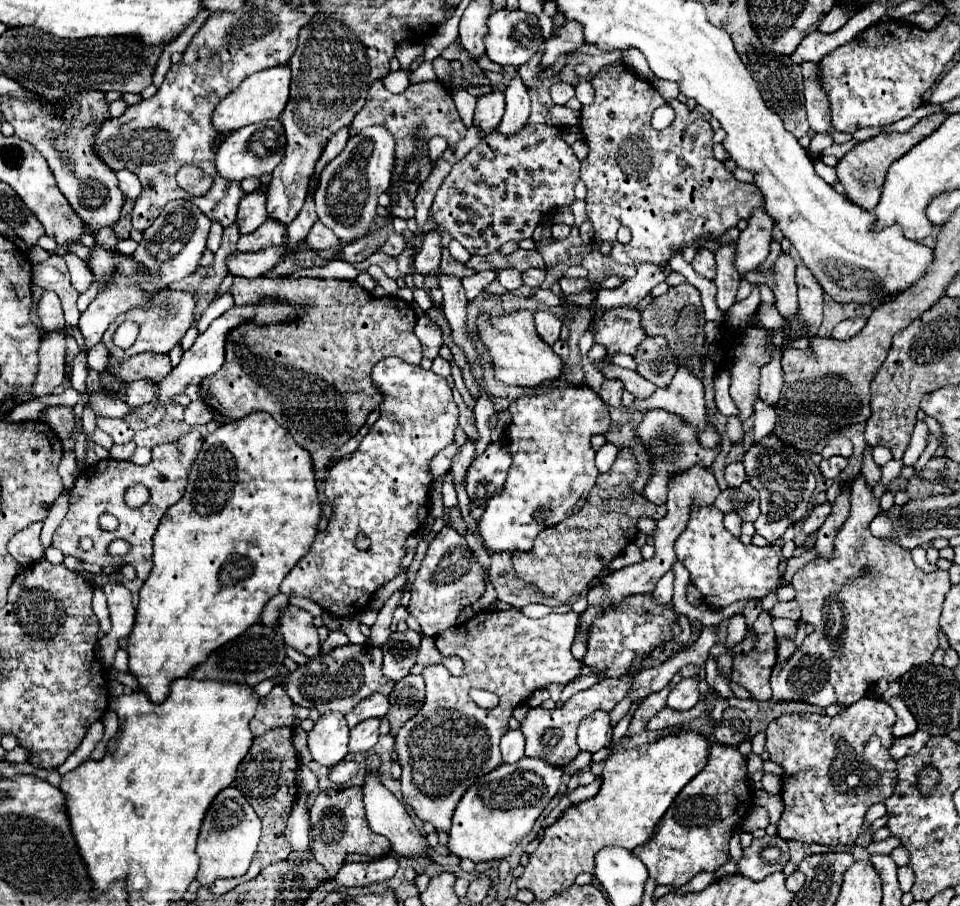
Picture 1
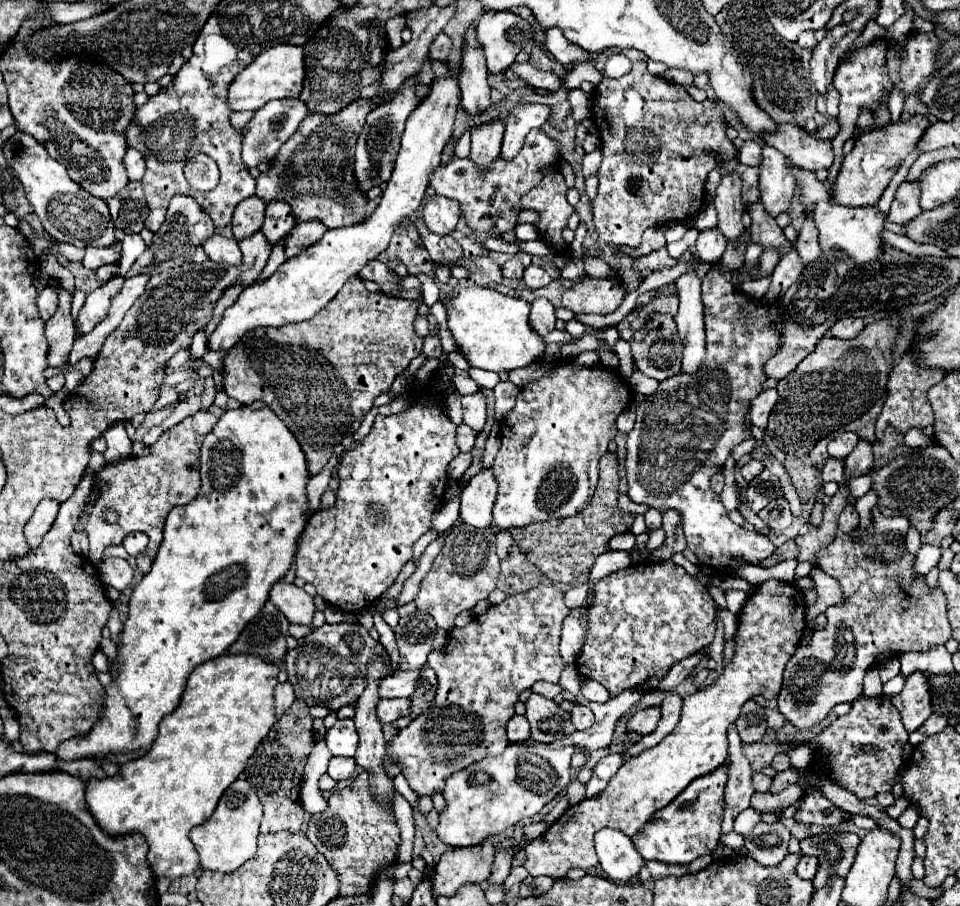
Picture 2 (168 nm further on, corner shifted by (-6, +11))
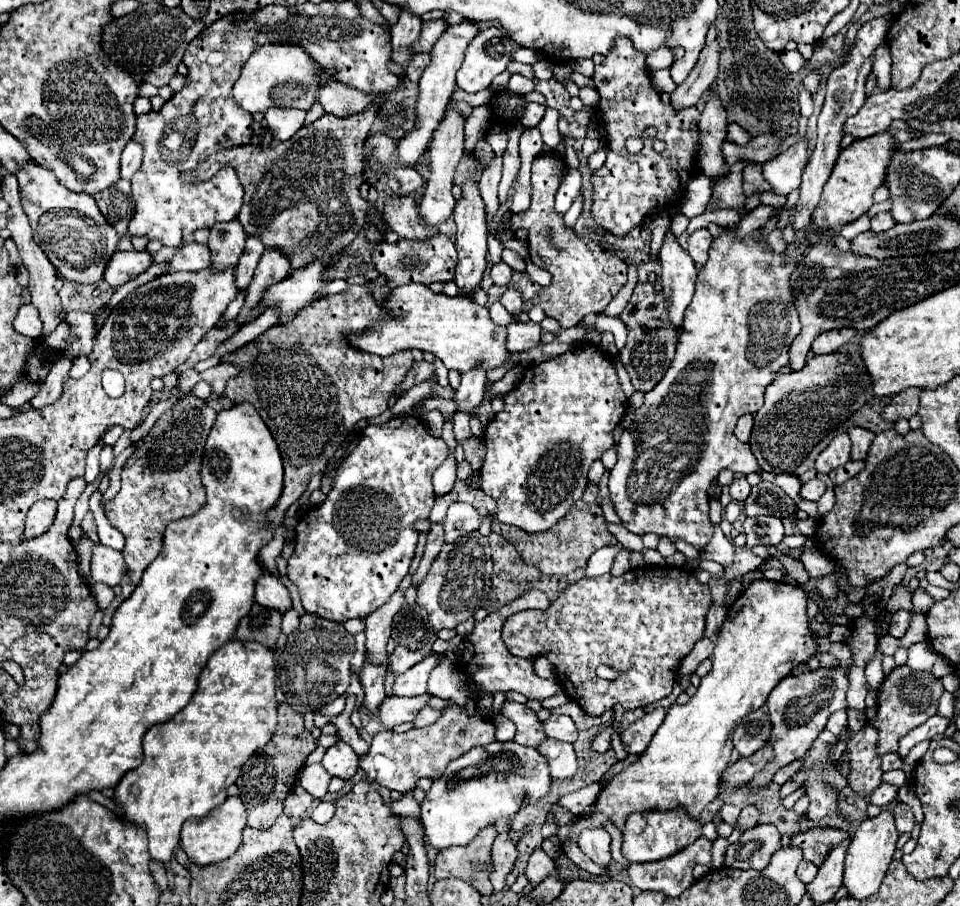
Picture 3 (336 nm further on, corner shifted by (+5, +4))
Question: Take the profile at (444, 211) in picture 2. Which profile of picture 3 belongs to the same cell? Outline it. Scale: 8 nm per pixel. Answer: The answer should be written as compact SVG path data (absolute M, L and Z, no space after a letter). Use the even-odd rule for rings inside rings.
M447 110L447 116L441 120L439 128L433 134L433 144L429 144L431 176L427 178L427 188L421 200L421 216L425 218L427 224L433 224L433 226L447 220L455 208L455 198L451 194L451 188L453 188L455 168L463 156L463 124L465 124L465 118L461 118L457 110Z

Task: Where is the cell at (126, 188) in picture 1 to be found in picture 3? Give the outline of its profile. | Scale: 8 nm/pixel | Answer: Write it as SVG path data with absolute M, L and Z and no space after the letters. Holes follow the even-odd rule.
M131 140L125 146L123 156L121 156L121 176L131 178L141 168L141 160L143 160L143 148L135 140Z

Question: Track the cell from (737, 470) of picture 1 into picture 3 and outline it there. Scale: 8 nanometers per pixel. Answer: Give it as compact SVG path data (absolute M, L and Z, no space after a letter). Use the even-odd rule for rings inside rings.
M737 478L737 480L733 480L733 484L729 486L729 492L731 492L731 496L733 496L737 502L743 502L743 500L747 500L747 496L749 496L749 492L751 492L751 486L749 486L749 482L747 482L745 478Z

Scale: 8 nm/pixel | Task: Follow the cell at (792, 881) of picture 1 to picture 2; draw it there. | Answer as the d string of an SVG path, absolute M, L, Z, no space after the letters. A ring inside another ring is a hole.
M802 855L798 867L796 867L796 873L802 877L802 879L812 879L816 875L816 869L818 869L818 859L816 857L806 857Z

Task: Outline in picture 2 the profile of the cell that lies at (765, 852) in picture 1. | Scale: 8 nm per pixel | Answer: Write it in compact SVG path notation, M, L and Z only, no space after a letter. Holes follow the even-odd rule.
M758 823L748 835L746 835L746 855L756 859L764 867L778 865L788 855L788 841L790 831L780 823Z

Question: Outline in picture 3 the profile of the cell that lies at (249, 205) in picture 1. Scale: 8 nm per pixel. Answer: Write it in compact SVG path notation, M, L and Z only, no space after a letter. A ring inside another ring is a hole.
M239 220L219 222L213 224L209 230L209 250L211 250L211 266L213 270L225 270L231 266L237 266L237 260L245 246L245 232L239 224Z

